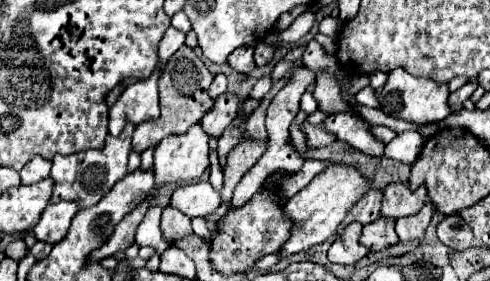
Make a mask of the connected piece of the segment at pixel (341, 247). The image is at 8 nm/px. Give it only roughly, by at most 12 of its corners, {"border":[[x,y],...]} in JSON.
{"border":[[351,222],[335,238],[335,264],[367,256],[361,224]]}

